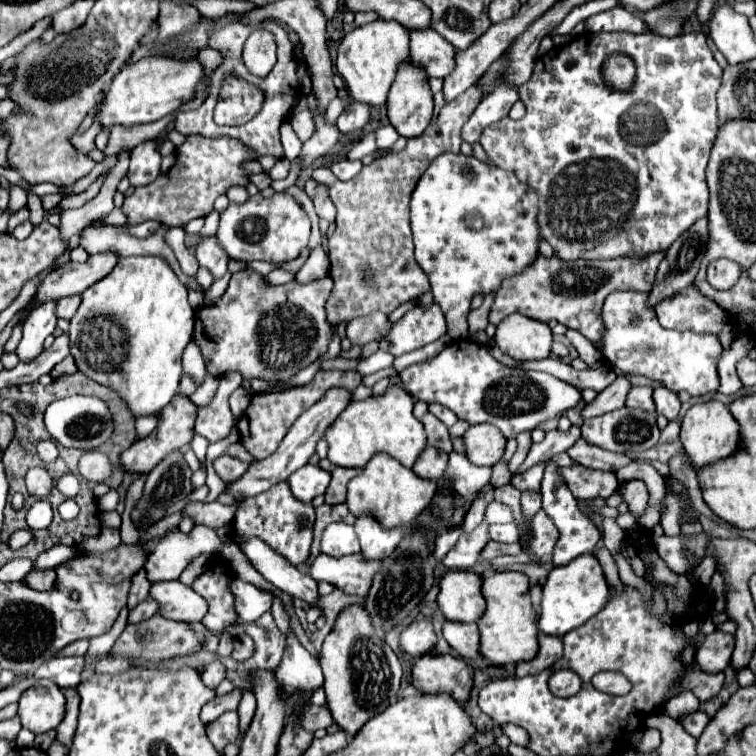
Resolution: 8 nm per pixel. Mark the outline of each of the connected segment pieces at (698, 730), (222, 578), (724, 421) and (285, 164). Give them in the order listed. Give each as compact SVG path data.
M699 709L699 711L691 713L691 715L679 717L679 721L681 721L681 725L683 725L683 729L687 733L691 733L693 737L699 737L703 733L703 729L707 727L707 723L709 723L709 715Z
M213 559L211 567L193 583L193 589L209 605L209 611L201 623L213 633L223 631L227 625L233 625L237 619L235 599L227 587L231 583L231 579L233 579L233 575L231 575L225 559Z
M705 401L695 403L689 407L689 411L683 417L681 423L681 443L695 467L705 467L711 463L717 463L729 455L733 455L739 449L739 423L733 419L729 407L721 401Z
M279 159L275 163L275 167L269 171L269 177L271 179L285 179L287 173L289 173L289 161L287 159Z

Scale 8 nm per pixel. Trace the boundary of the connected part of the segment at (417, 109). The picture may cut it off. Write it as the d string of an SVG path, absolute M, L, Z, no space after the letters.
M401 65L387 99L387 115L405 139L419 137L433 117L433 95L423 69Z

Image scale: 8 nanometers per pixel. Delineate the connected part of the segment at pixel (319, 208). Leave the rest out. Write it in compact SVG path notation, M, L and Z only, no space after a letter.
M319 187L319 193L315 197L315 213L319 219L327 219L327 221L335 221L335 207L327 195L327 191L323 187Z

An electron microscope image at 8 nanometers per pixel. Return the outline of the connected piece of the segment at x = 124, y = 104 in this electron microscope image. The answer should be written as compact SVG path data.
M145 57L137 63L125 65L115 77L105 93L105 99L97 103L95 117L101 123L101 129L111 129L115 125L133 127L141 123L157 121L173 111L181 103L193 97L197 83L203 77L203 67L197 59L191 61L175 61L171 57Z

